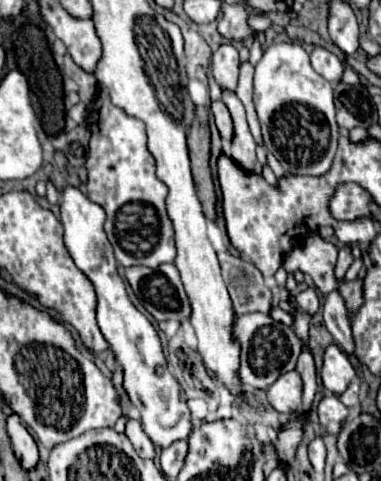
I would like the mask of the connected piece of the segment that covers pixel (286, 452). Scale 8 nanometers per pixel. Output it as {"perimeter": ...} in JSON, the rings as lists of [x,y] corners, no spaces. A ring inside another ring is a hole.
{"perimeter":[[[305,416],[289,422],[287,428],[283,428],[283,430],[279,432],[279,438],[277,438],[277,442],[275,442],[275,448],[277,448],[279,458],[283,458],[285,462],[293,462],[295,448],[297,448],[297,444],[301,442],[303,424],[305,424]]]}

